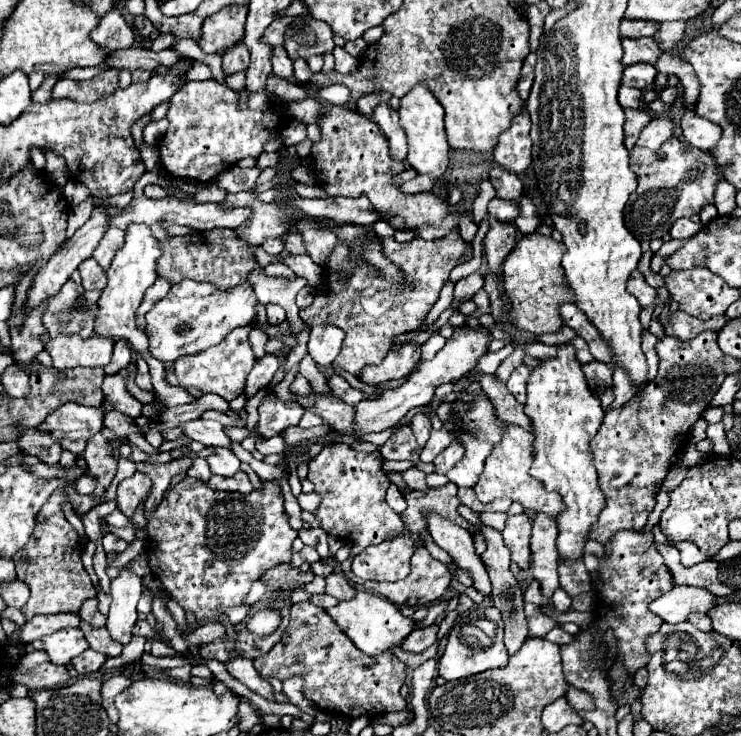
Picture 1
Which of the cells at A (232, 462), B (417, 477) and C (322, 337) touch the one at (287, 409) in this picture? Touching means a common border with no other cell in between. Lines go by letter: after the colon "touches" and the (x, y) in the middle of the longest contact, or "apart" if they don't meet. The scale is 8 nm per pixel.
A: apart
B: apart
C: apart

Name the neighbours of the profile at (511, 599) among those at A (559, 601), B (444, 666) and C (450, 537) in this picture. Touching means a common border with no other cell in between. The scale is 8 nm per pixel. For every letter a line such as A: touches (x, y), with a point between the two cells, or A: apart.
A: apart
B: touches (503, 628)
C: touches (490, 582)

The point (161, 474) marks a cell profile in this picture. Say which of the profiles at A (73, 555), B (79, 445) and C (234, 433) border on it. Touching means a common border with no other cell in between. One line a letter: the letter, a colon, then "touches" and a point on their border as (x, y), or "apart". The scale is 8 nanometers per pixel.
A: apart
B: apart
C: apart

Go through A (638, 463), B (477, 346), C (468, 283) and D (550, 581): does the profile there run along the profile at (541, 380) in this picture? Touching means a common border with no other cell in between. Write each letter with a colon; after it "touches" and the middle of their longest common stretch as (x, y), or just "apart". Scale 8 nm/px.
A: touches (597, 476)
B: apart
C: apart
D: touches (556, 539)

